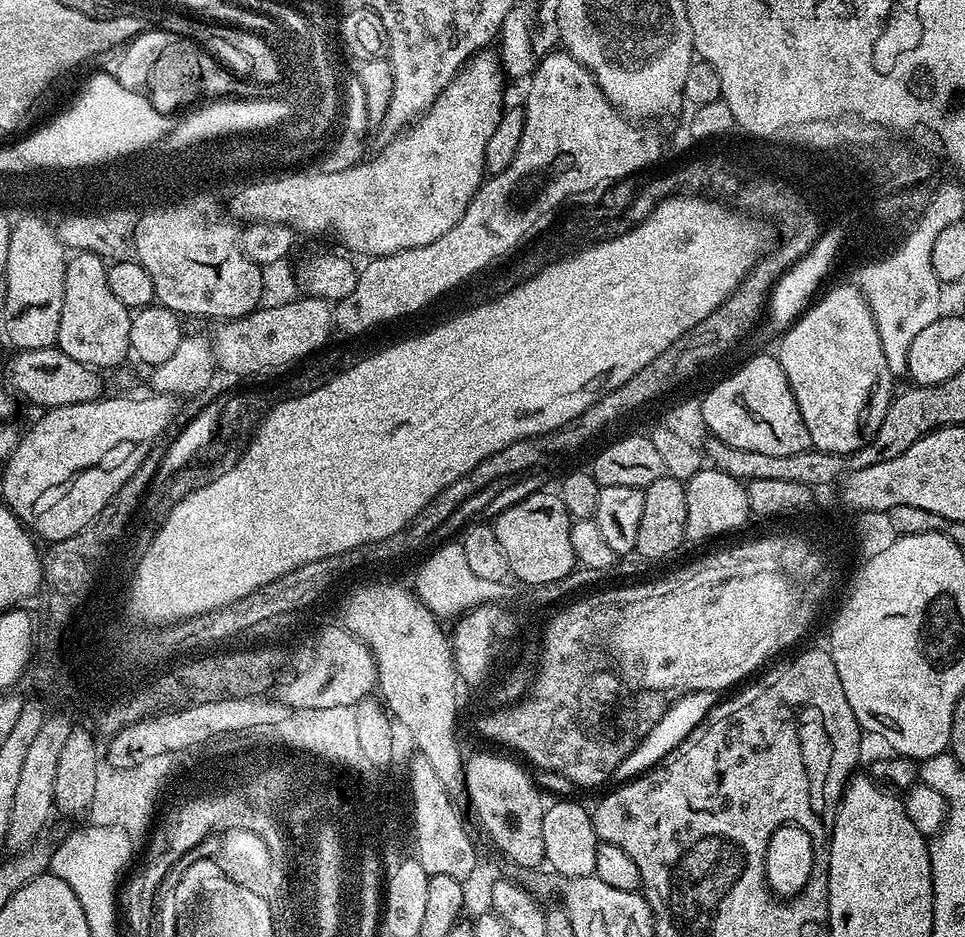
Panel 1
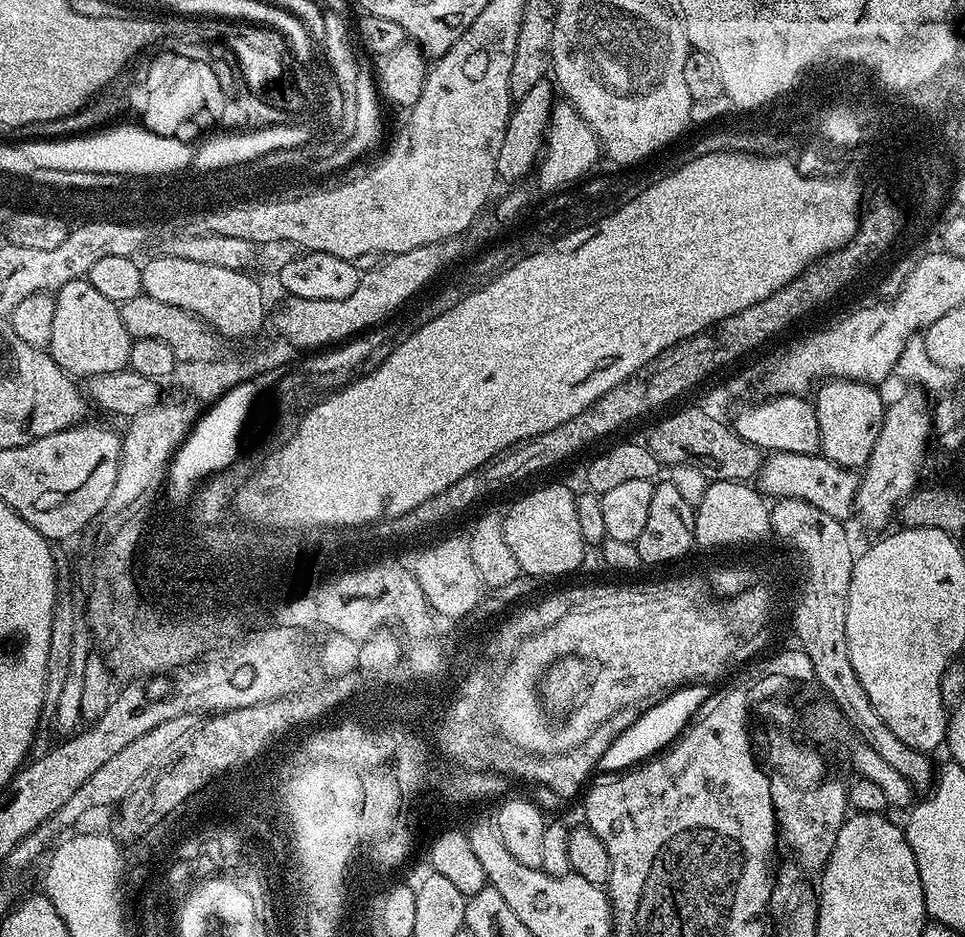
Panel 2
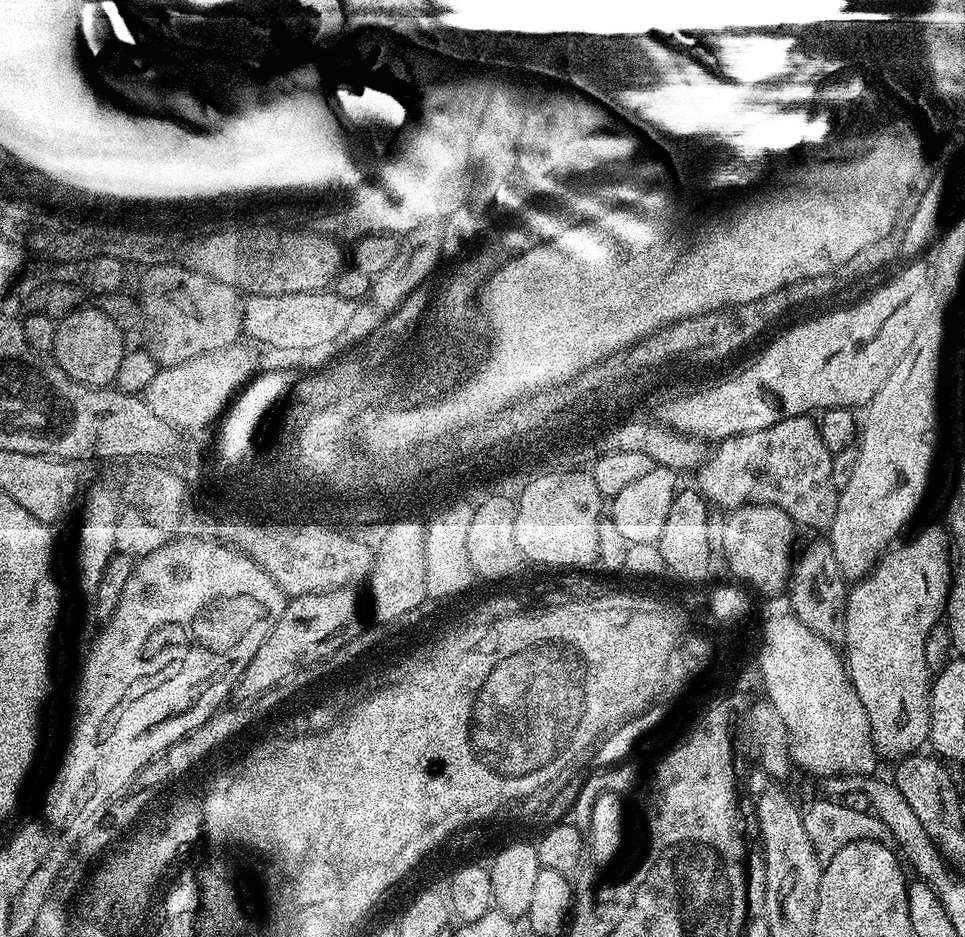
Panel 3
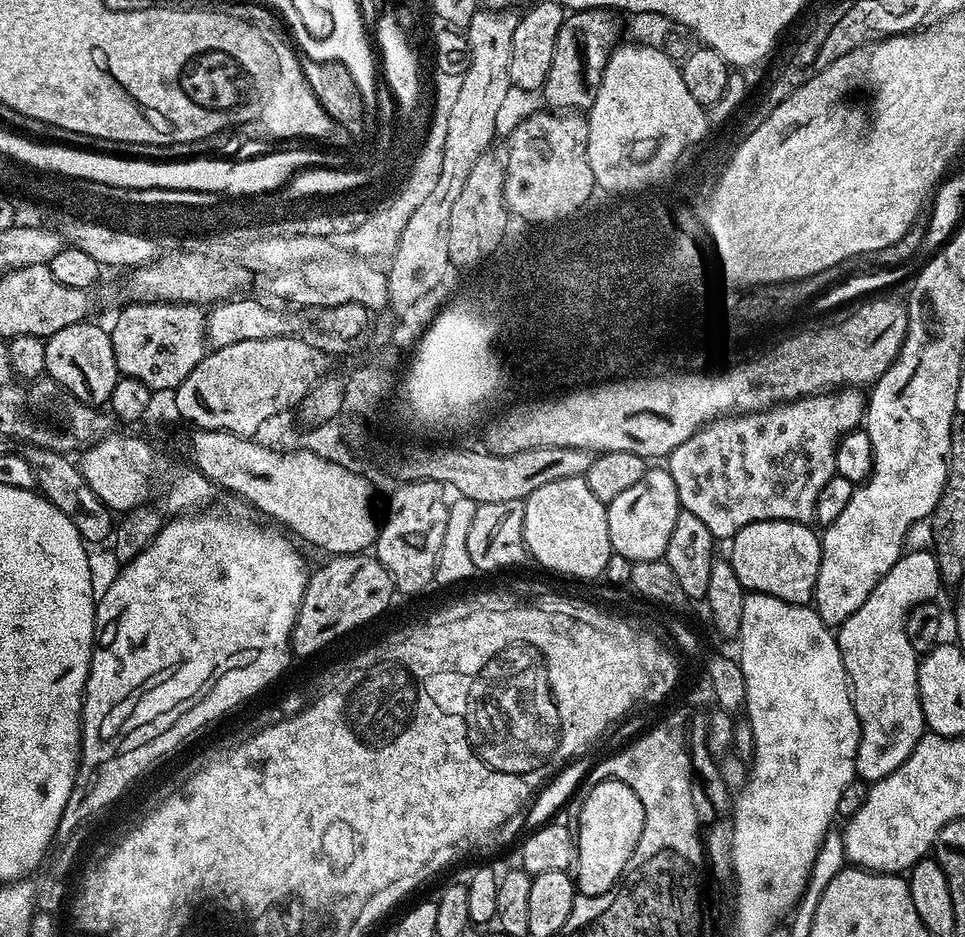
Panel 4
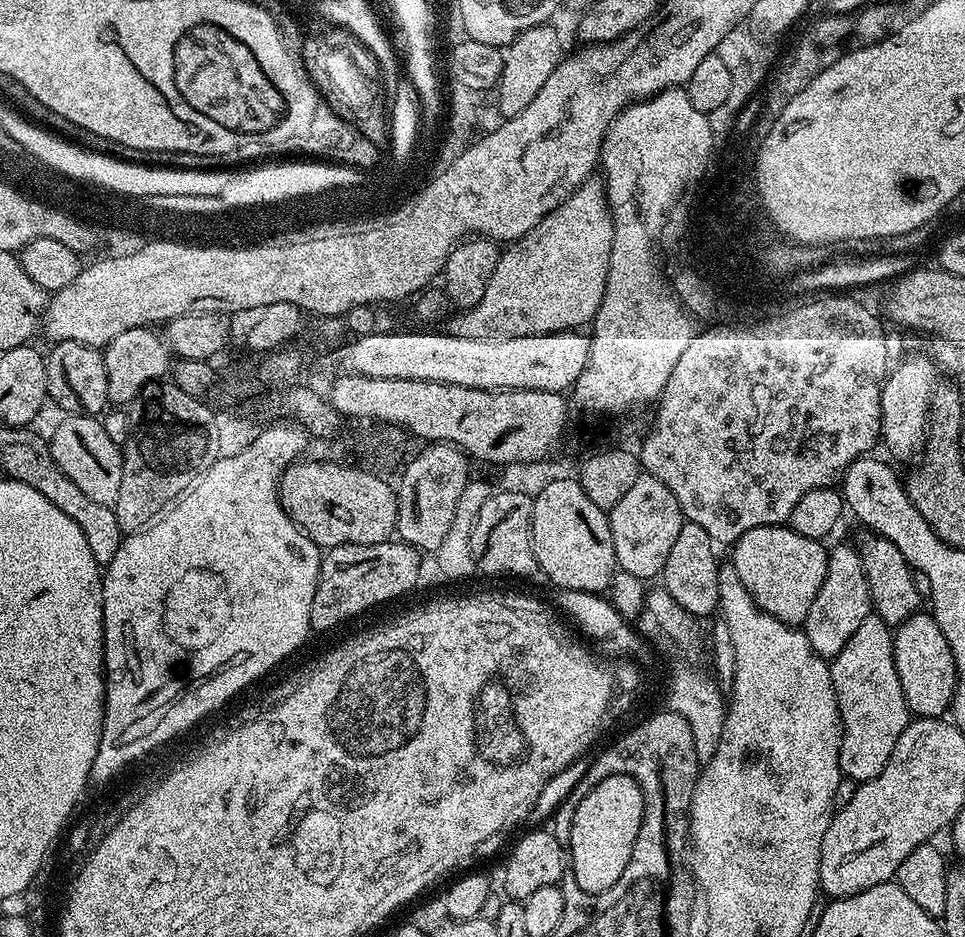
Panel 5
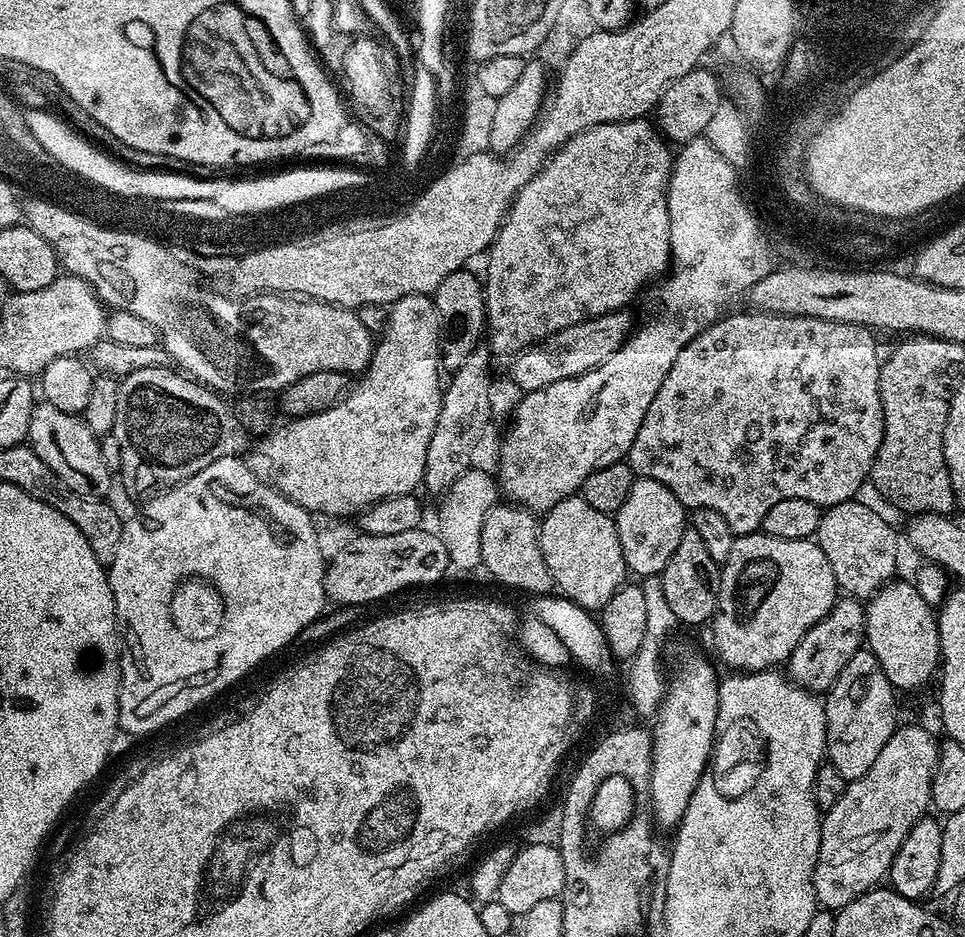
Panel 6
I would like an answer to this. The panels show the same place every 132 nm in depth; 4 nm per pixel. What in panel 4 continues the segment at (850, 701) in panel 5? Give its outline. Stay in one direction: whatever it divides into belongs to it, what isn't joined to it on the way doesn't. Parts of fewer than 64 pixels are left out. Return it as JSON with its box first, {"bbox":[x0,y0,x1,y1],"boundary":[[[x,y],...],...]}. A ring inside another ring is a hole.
{"bbox":[836,551,942,782],"boundary":[[[935,551],[908,552],[901,555],[899,562],[885,574],[874,586],[870,598],[846,618],[844,624],[839,625],[836,632],[836,641],[842,654],[844,669],[848,671],[848,679],[852,685],[852,701],[854,710],[858,714],[860,723],[860,741],[856,755],[856,774],[865,782],[875,782],[886,778],[886,774],[894,774],[906,758],[918,746],[918,742],[926,735],[926,725],[922,706],[920,705],[920,691],[918,690],[918,653],[911,646],[904,648],[872,648],[872,616],[884,624],[896,624],[907,620],[909,612],[918,604],[927,604],[937,599],[936,595],[942,589],[940,567],[936,561]]]}

